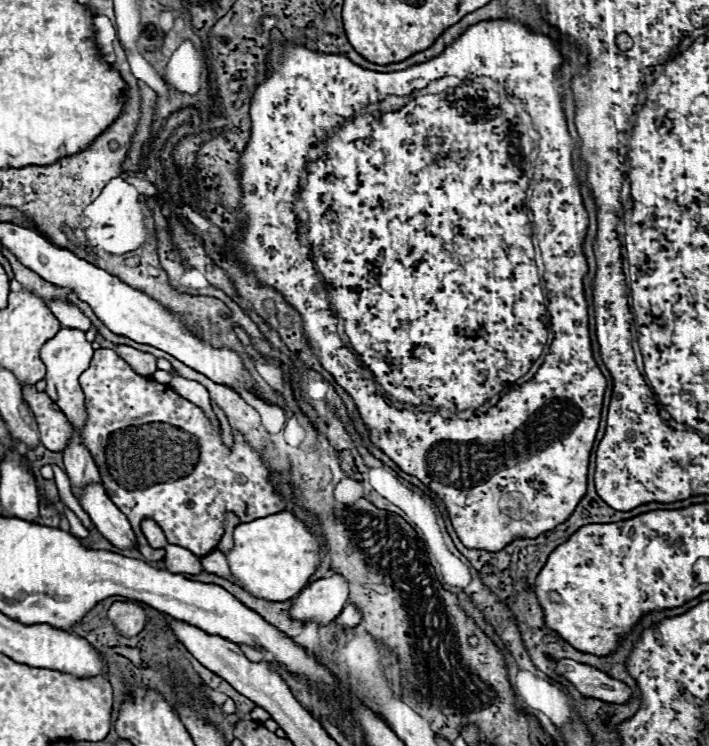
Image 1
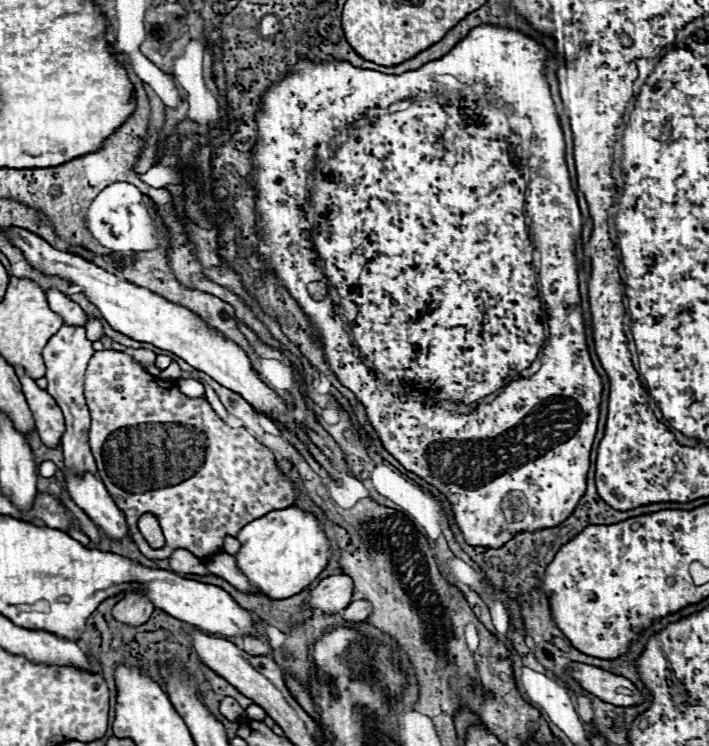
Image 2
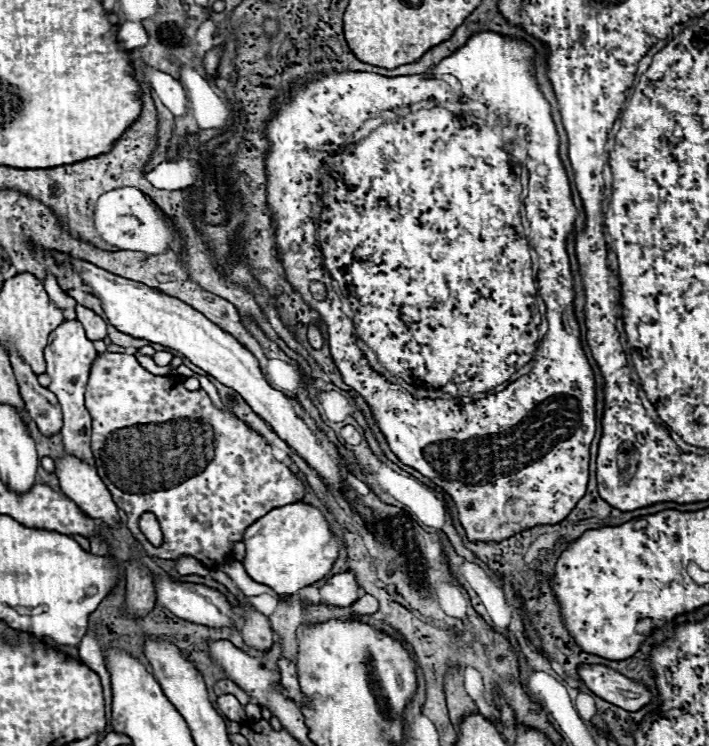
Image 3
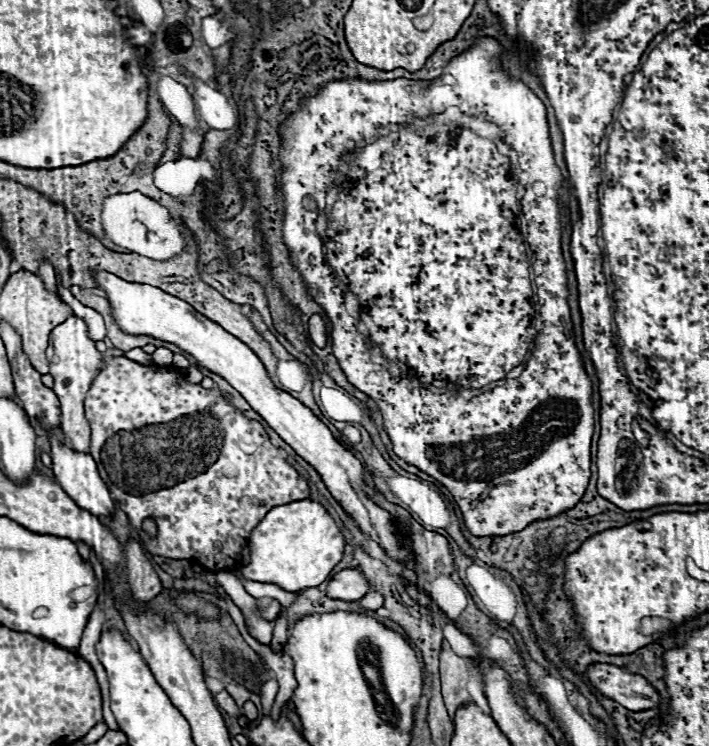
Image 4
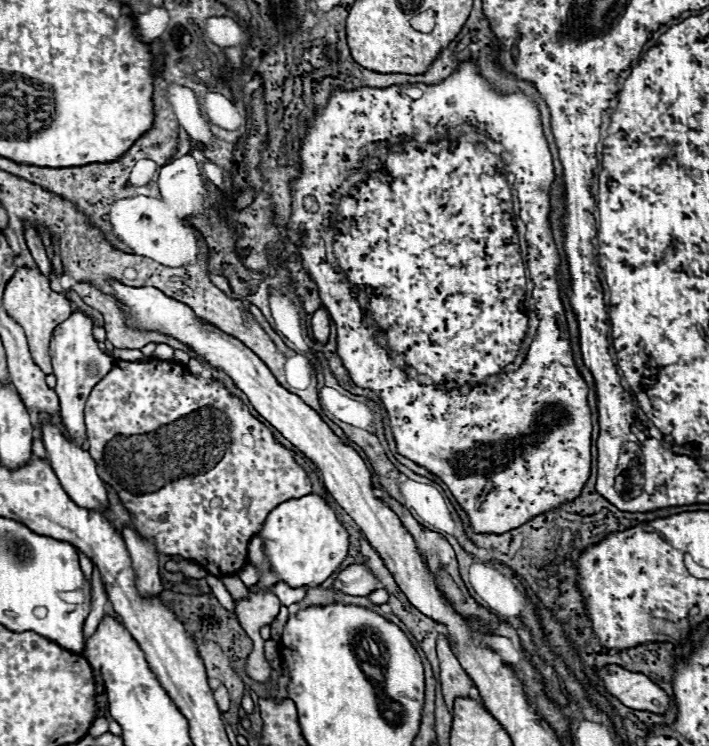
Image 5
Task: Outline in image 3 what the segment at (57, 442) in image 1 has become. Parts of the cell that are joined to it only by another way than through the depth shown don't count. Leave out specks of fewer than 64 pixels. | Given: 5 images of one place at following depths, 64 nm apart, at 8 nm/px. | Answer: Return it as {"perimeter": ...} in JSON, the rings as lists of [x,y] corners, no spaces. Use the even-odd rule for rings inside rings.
{"perimeter":[[[10,354],[10,362],[30,418],[38,424],[42,436],[52,438],[63,426],[62,410],[56,396],[38,384],[36,374],[16,354]]]}

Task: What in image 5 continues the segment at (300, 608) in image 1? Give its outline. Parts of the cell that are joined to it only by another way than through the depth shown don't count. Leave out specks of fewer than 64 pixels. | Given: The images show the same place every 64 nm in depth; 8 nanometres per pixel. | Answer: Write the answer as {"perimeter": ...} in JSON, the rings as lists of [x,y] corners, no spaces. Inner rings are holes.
{"perimeter":[[[352,564],[344,568],[332,584],[334,592],[342,592],[348,596],[368,596],[378,586],[378,580],[372,576],[364,564]]]}

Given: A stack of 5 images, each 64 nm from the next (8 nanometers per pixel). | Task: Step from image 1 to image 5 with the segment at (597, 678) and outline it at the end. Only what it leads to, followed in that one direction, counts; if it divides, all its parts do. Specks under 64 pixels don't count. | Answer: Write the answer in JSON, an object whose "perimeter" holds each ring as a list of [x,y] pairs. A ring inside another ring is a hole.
{"perimeter":[[[616,664],[604,666],[596,672],[606,692],[618,698],[624,706],[632,710],[648,710],[656,714],[664,714],[668,710],[668,696],[662,688],[658,688],[650,678],[640,672],[628,672]]]}

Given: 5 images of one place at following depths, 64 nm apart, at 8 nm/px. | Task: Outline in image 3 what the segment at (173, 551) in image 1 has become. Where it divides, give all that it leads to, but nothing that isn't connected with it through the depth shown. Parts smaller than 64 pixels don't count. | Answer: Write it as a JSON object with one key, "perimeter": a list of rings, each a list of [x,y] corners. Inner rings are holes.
{"perimeter":[[[180,556],[174,560],[174,568],[178,570],[178,574],[186,576],[186,574],[198,574],[198,576],[208,576],[210,568],[206,568],[200,560],[192,558],[192,556]]]}

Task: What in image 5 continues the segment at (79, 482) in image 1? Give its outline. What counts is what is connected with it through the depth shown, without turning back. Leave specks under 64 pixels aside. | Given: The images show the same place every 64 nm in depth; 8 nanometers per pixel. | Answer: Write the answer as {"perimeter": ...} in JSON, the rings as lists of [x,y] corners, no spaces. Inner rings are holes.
{"perimeter":[[[74,312],[68,320],[54,328],[54,336],[50,342],[52,350],[52,368],[56,376],[56,394],[60,398],[60,418],[72,436],[74,444],[84,448],[86,442],[86,424],[84,424],[84,404],[92,392],[92,388],[110,372],[114,358],[104,354],[98,348],[98,342],[92,336],[92,320],[84,314]]]}

